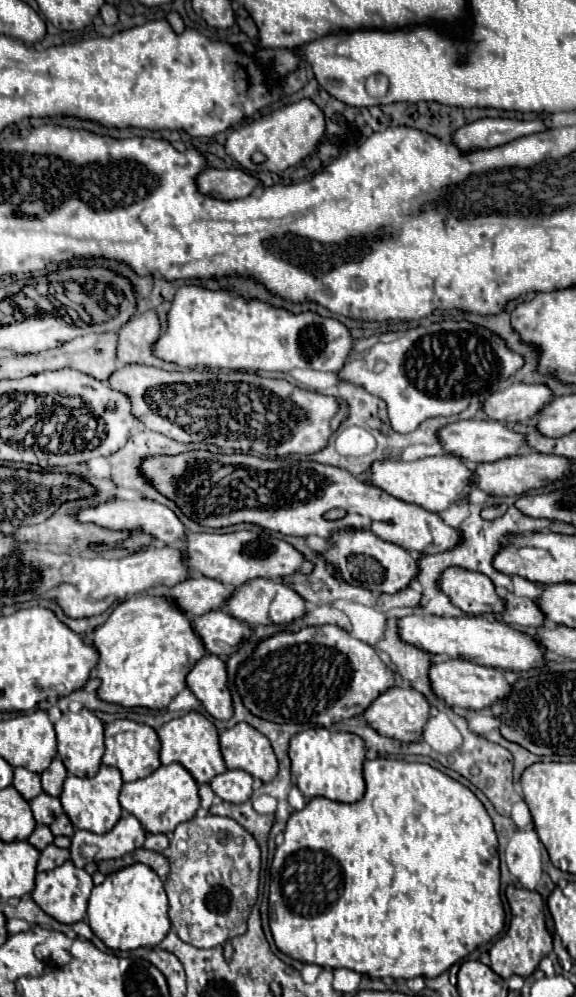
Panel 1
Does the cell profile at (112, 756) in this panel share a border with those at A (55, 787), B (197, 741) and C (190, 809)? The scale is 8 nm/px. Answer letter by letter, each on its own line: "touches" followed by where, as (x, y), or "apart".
A: apart
B: touches (159, 747)
C: touches (143, 777)

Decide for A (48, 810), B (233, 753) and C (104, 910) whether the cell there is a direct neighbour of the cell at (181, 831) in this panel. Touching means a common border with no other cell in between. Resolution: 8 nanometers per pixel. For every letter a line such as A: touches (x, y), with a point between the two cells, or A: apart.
A: apart
B: apart
C: touches (168, 902)

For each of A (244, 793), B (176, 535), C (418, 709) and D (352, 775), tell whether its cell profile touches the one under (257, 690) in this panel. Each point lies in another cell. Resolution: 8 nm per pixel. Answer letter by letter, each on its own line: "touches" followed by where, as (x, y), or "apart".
A: apart
B: apart
C: touches (375, 698)
D: touches (318, 725)

